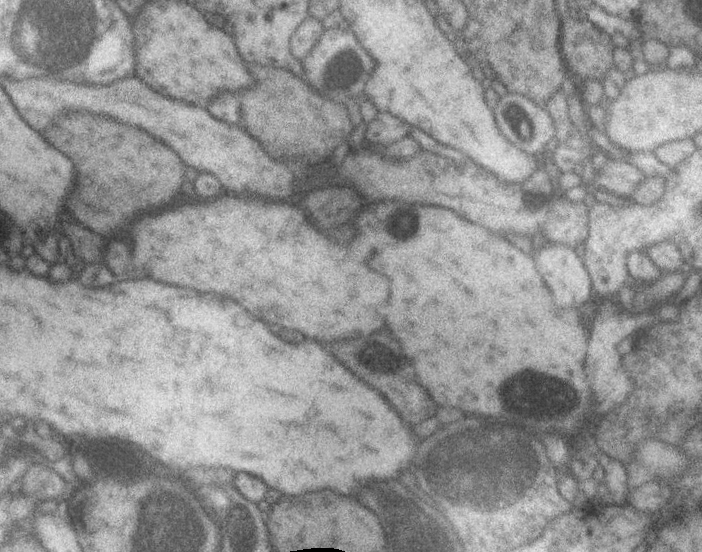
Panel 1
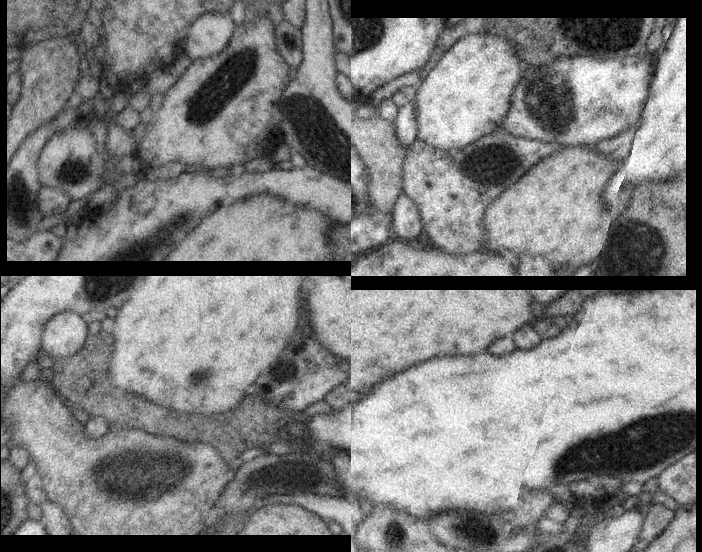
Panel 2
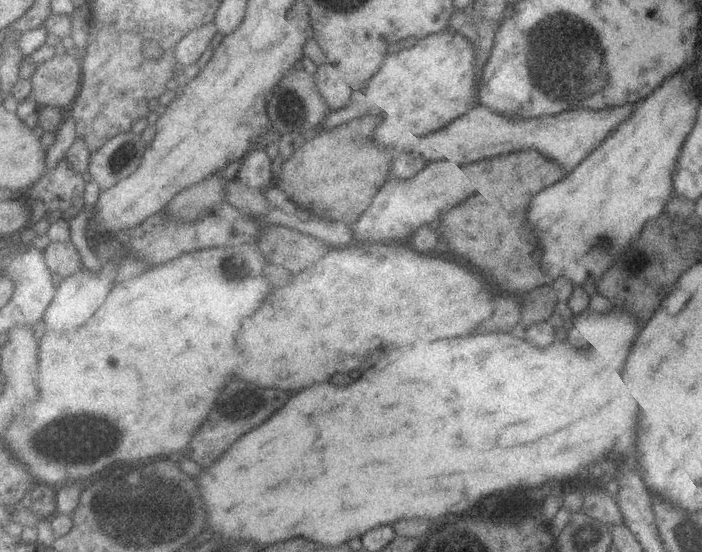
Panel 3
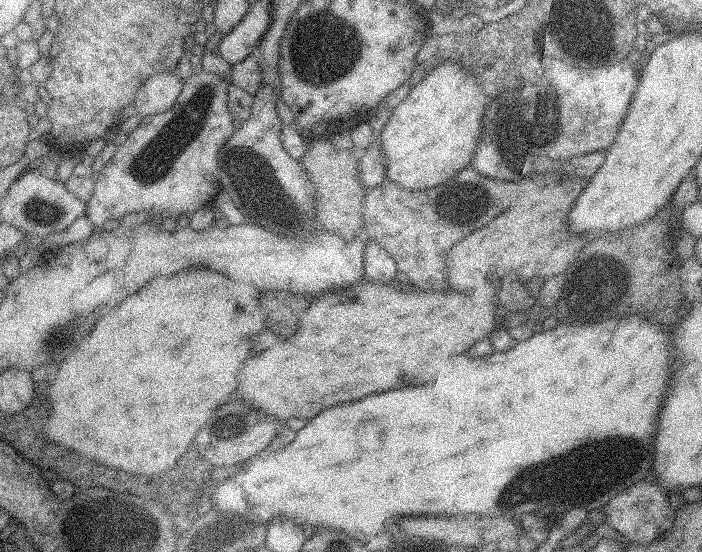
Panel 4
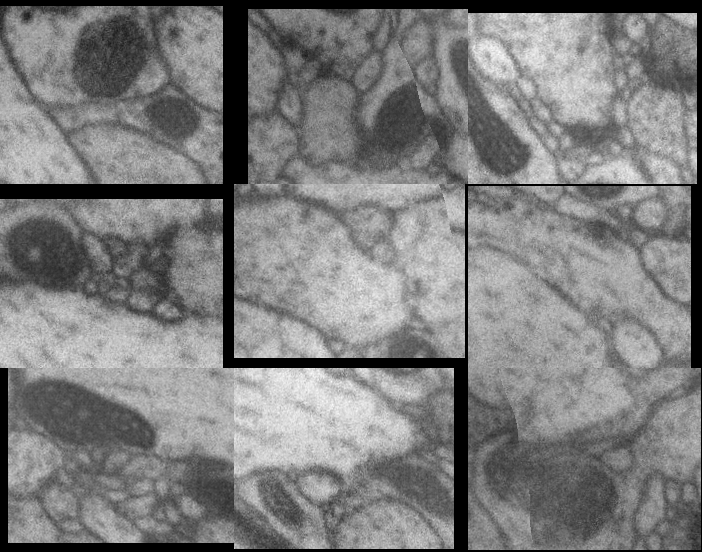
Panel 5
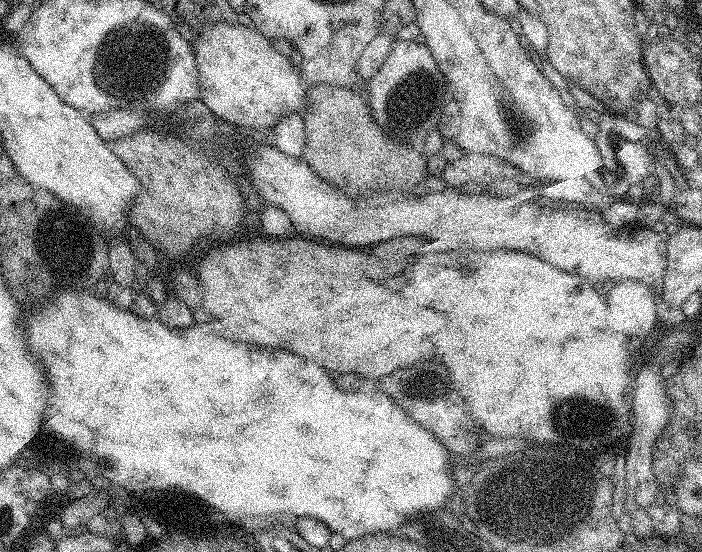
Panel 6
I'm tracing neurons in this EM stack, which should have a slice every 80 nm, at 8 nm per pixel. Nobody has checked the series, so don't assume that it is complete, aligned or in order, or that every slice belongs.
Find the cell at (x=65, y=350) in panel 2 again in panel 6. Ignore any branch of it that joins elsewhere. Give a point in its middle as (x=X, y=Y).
(x=629, y=309)

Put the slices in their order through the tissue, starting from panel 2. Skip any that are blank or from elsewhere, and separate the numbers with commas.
2, 4, 5, 6, 1, 3

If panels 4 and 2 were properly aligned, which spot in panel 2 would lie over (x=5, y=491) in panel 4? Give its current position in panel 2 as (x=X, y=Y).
(x=30, y=436)

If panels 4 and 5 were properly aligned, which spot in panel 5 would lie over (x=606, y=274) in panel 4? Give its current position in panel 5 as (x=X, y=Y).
(x=32, y=230)

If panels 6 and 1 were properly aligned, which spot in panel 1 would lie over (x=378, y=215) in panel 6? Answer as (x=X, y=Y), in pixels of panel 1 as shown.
(x=301, y=167)

